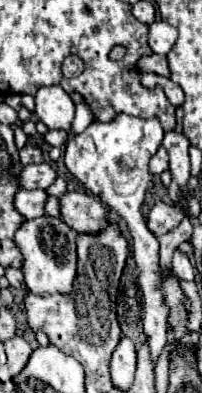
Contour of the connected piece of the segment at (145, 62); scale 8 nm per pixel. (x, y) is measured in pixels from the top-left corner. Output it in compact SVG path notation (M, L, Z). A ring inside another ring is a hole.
M148 55L148 57L142 57L138 61L138 67L146 73L156 73L156 75L164 75L164 77L170 77L170 69L168 69L168 59L164 55Z

